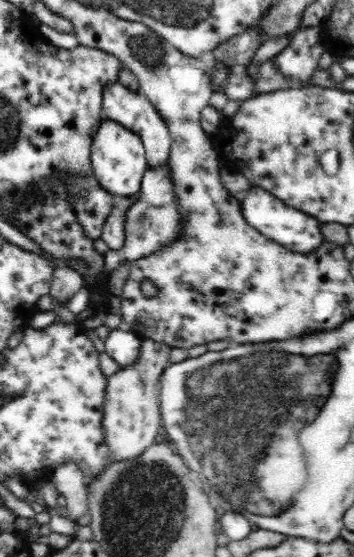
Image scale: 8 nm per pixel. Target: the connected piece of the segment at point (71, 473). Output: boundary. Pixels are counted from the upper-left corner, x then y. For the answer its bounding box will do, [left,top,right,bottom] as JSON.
[50,462,88,521]

